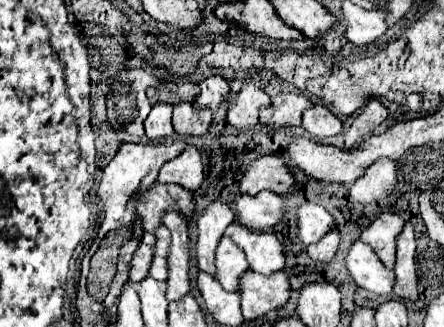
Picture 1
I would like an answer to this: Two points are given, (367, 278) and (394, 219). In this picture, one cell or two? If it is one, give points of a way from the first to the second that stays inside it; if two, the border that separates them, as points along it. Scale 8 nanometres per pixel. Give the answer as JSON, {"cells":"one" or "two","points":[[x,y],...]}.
{"cells":"two","points":[[359,239],[369,244],[380,257],[380,260],[388,268],[393,269]]}

